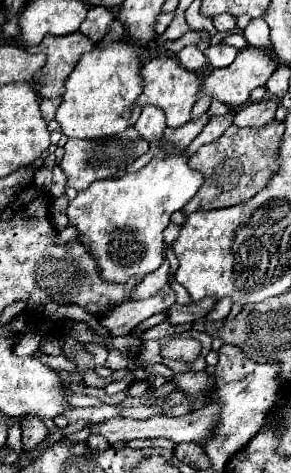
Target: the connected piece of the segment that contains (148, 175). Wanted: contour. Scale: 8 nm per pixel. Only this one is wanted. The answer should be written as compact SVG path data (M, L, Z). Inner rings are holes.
M169 146L169 152L155 150L153 160L143 166L141 170L133 174L125 174L123 178L107 178L93 182L85 192L79 192L67 208L69 226L75 226L79 230L81 244L89 250L89 254L95 258L99 266L99 274L105 282L113 284L125 284L129 278L135 278L141 282L147 274L155 272L163 262L163 230L169 226L169 216L177 210L181 210L189 200L197 194L197 190L203 184L201 172L195 172L187 166L185 152L177 152Z

